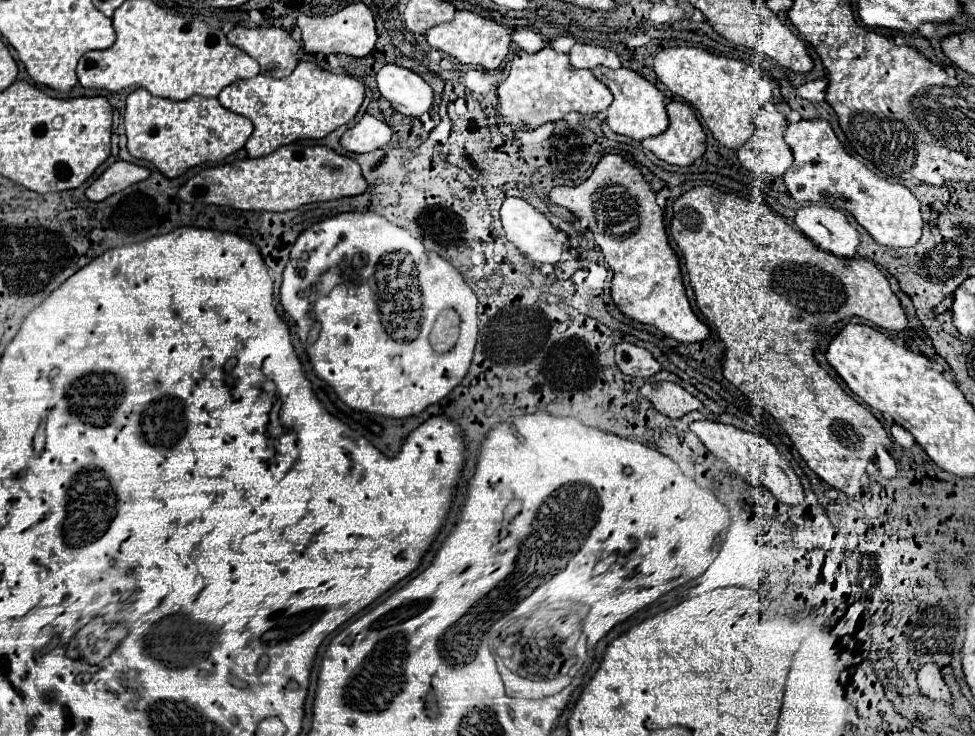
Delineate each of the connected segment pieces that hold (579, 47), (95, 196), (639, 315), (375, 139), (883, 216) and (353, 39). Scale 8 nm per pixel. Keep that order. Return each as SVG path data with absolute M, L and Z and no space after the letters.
M585 43L573 45L569 57L571 57L571 65L575 69L595 69L597 65L603 65L609 69L621 67L621 61L613 51L603 49L603 47L595 47L595 45L585 45Z
M115 161L99 179L95 179L91 183L91 187L87 189L87 199L91 201L103 201L113 193L119 193L121 189L145 181L149 177L149 169L127 163L127 161Z
M603 155L601 161L597 163L593 175L577 185L577 187L555 187L549 193L549 199L561 207L567 207L575 217L585 217L589 221L589 231L593 233L595 243L601 247L605 261L613 269L613 279L611 279L611 299L617 305L617 309L641 323L653 325L665 335L673 337L675 341L687 341L687 343L697 343L709 339L709 329L705 323L697 319L693 313L685 287L683 287L683 277L679 269L679 259L675 251L671 249L663 225L663 209L655 203L655 193L651 191L649 183L643 179L641 171L635 169L629 161L625 161L621 155Z
M363 115L361 121L347 129L341 137L341 145L351 153L369 153L391 141L391 127L373 115Z
M801 119L785 129L785 143L793 151L793 165L783 183L797 203L827 203L851 213L869 235L887 247L913 247L921 239L923 219L917 197L902 184L882 178L853 159L835 137L831 125L821 119Z
M365 3L349 5L349 9L341 9L339 13L331 15L331 17L299 15L297 25L301 29L301 41L303 41L303 49L307 53L321 53L321 55L345 53L351 57L367 57L377 43L375 19L373 19L371 9Z

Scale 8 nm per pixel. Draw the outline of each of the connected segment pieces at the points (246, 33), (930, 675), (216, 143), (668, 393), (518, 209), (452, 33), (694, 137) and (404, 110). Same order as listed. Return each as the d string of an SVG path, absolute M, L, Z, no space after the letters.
M235 27L227 33L227 41L259 61L261 73L269 77L289 77L297 67L293 55L293 37L285 29Z
M933 663L923 665L919 675L917 675L917 683L919 683L919 689L921 689L923 695L927 695L931 699L937 699L937 701L949 703L951 695L949 695L949 689L947 689L937 665L933 665Z
M135 89L127 97L123 123L129 153L137 159L151 161L169 179L201 163L223 161L227 155L239 151L253 133L253 123L247 117L221 107L217 99L195 95L187 101L169 101L153 97L145 89Z
M661 381L661 383L645 383L641 387L641 395L653 403L653 407L671 417L671 419L679 419L683 417L685 413L689 411L695 411L695 409L703 409L703 403L689 395L681 385L677 383L667 383L667 381Z
M509 197L505 199L501 207L501 223L505 229L505 237L531 261L535 263L559 263L563 255L563 241L561 241L561 231L549 223L549 219L539 213L533 205L529 205L525 199Z
M457 11L453 21L431 27L425 33L425 37L433 49L439 49L439 51L455 57L459 63L479 65L481 69L487 69L487 71L493 71L501 65L501 61L509 53L509 43L511 43L511 31L507 27L503 27L491 19L485 19L477 13L471 13L471 11Z
M671 101L667 105L667 115L669 115L667 131L663 131L657 137L643 139L641 145L659 159L663 159L665 163L679 167L691 165L695 159L703 157L707 149L705 131L687 103Z
M385 65L377 73L381 97L405 117L421 117L431 109L433 89L413 71L399 65Z

